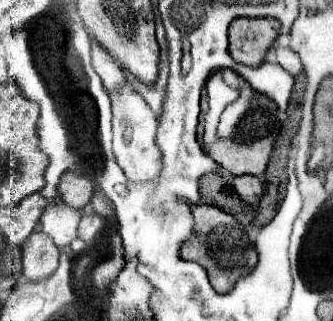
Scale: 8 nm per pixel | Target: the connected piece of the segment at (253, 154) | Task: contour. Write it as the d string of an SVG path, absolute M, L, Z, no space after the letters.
M223 69L223 79L227 85L239 89L239 99L235 103L231 103L221 119L219 125L219 137L221 141L213 143L213 145L205 145L201 139L203 133L203 123L199 123L199 143L203 147L203 151L223 169L227 169L233 175L263 175L267 169L267 163L271 159L271 151L273 151L273 143L279 135L279 121L277 121L277 105L275 101L271 101L269 97L257 93L251 89L251 85L237 75L231 69Z

